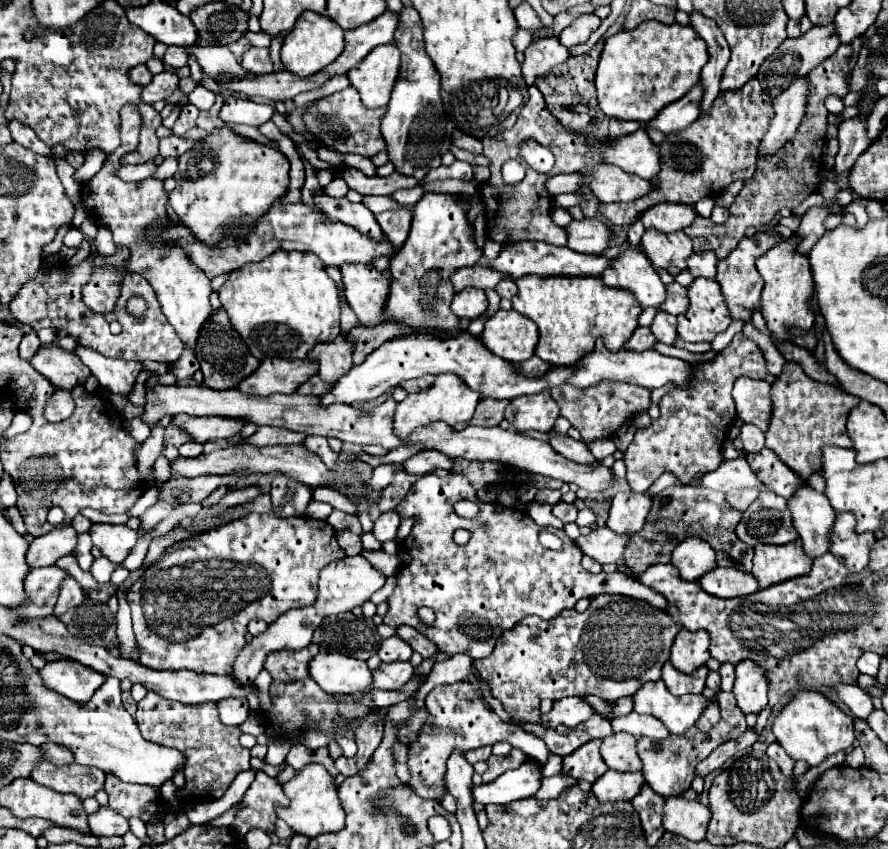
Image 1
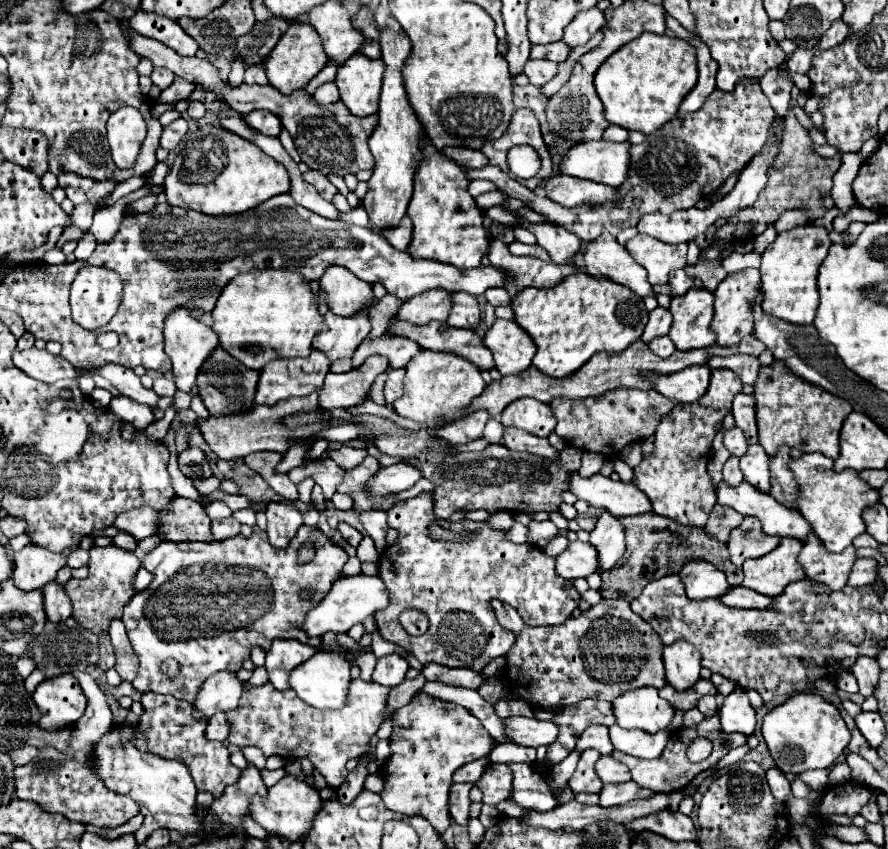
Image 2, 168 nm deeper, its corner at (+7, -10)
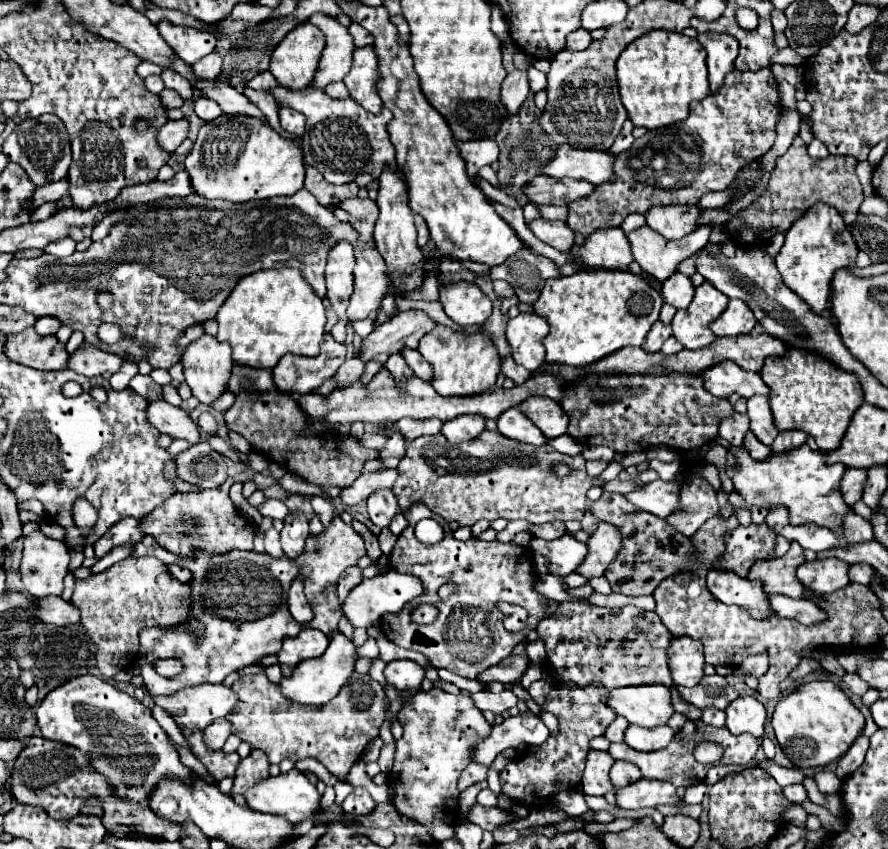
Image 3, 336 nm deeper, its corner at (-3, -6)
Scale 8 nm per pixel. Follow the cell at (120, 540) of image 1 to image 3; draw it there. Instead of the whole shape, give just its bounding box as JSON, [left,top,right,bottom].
[71,556,191,678]

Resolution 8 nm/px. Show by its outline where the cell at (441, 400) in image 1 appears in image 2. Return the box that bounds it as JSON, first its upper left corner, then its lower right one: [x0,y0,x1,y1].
[393,350,485,426]

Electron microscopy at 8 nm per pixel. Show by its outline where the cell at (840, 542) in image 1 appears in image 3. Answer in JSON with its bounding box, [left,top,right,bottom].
[797,558,849,594]

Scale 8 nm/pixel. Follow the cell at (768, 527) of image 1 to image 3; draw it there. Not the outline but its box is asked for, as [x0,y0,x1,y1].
[721,522,775,578]

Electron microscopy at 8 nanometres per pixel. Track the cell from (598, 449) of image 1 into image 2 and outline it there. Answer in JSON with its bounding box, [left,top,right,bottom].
[579,452,605,478]

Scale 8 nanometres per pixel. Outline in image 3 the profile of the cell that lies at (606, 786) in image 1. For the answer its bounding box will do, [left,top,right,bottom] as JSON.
[615,778,679,810]

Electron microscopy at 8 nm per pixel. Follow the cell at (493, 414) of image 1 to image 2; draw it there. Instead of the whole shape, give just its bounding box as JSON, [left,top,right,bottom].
[435,412,489,444]

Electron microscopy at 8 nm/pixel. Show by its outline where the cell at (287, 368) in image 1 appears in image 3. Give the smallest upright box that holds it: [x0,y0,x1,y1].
[273,334,345,394]

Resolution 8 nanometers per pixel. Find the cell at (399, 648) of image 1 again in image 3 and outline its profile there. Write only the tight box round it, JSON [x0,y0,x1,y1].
[385,660,425,692]

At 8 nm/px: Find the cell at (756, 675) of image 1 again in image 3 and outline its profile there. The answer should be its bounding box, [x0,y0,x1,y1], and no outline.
[727,696,765,738]

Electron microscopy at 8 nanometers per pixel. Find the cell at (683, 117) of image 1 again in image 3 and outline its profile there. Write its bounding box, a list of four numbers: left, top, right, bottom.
[697,34,739,92]

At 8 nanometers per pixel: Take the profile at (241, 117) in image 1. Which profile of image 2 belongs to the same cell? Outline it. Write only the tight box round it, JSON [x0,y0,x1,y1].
[245,110,283,136]

